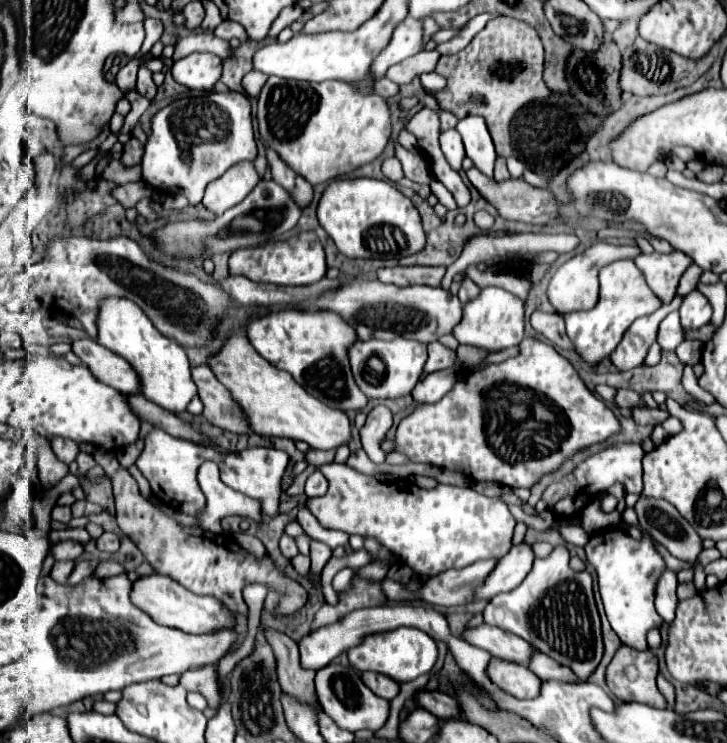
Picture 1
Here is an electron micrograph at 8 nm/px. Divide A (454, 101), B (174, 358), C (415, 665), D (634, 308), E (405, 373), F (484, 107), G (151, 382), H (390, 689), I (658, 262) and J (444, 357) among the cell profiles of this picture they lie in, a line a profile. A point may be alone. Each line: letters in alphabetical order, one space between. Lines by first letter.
A F
B G
C
D
E
H
I
J

